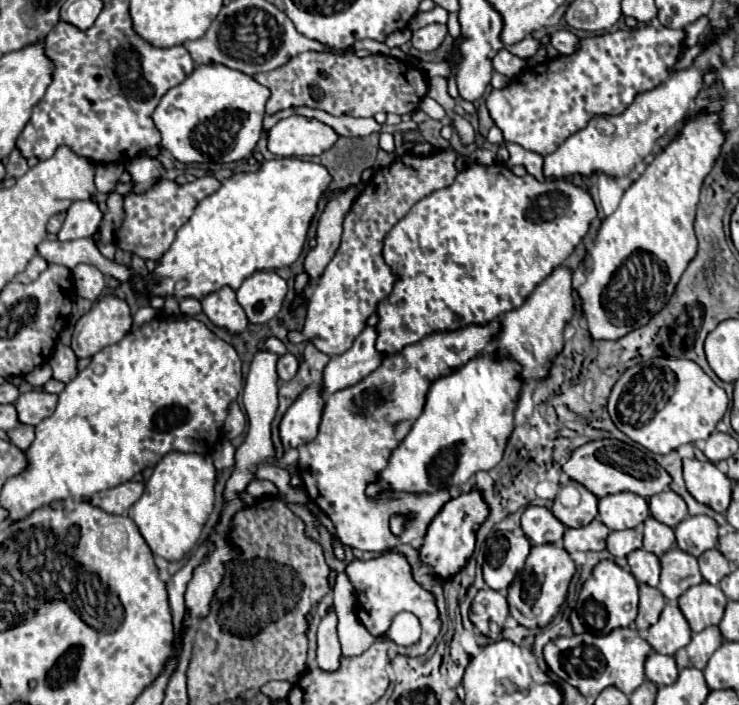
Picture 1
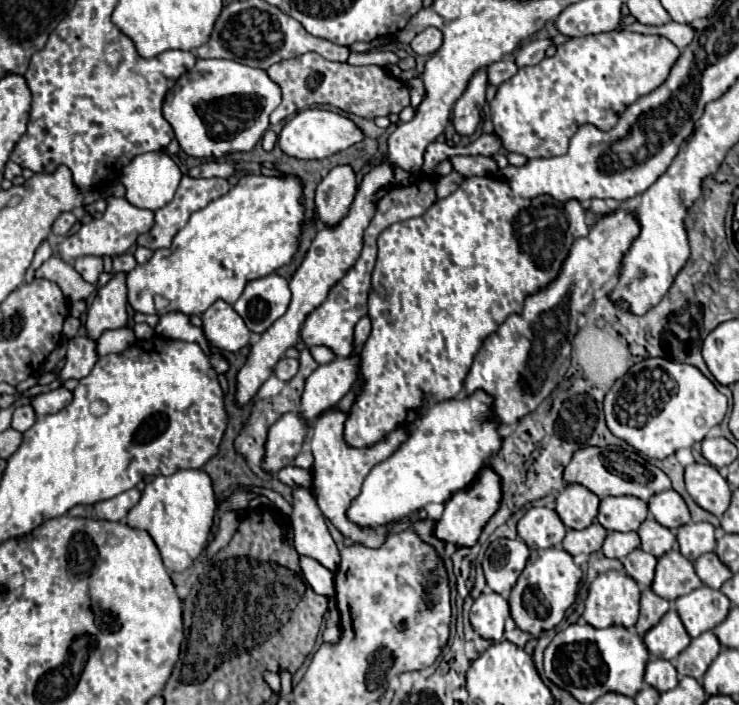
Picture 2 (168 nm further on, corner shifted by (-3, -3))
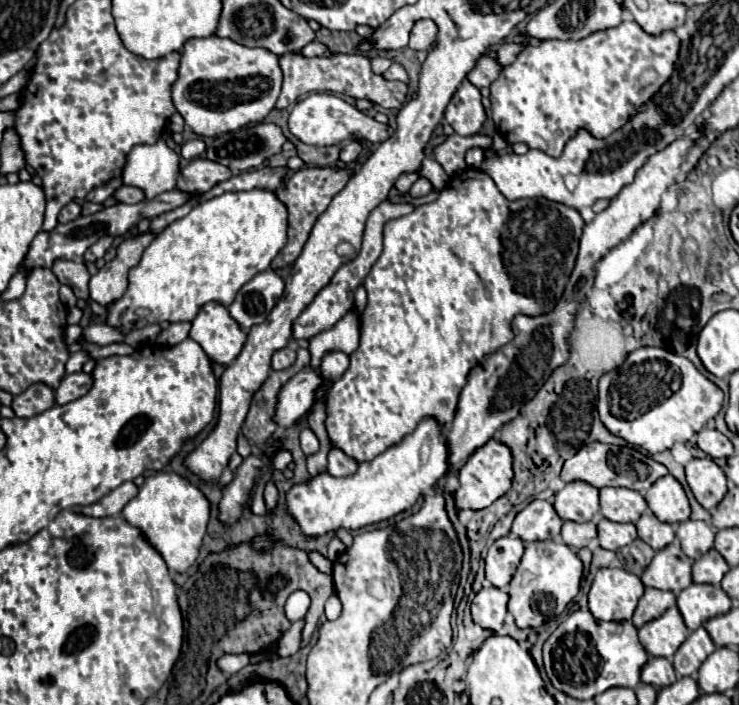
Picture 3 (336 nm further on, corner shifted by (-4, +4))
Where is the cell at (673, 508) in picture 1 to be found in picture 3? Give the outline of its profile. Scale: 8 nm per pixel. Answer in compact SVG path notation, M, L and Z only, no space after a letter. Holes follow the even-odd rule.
M660 477L646 493L646 503L652 509L652 513L670 525L682 523L690 517L690 505L688 497L682 489L682 485L672 477Z

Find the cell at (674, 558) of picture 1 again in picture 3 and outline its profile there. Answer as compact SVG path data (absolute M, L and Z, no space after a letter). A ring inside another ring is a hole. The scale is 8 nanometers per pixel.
M676 539L668 547L656 551L652 563L642 573L642 583L654 589L666 589L676 593L678 607L678 593L692 585L692 559L684 555L680 549L680 541Z

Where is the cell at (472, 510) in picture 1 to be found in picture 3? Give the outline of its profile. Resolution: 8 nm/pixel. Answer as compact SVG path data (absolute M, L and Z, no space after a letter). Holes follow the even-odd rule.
M490 439L460 469L460 489L454 493L456 507L458 509L484 509L484 507L488 507L490 503L494 503L498 497L502 497L510 489L512 477L514 477L514 473L512 473L510 449L504 443Z

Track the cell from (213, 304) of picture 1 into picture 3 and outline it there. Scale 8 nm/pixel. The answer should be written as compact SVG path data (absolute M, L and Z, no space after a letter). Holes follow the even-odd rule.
M206 303L192 321L190 339L194 339L212 363L232 363L244 347L246 333L218 303Z

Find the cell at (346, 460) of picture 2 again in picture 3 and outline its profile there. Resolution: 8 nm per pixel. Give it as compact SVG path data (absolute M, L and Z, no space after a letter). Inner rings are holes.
M330 449L328 455L328 473L334 477L346 477L346 475L354 475L358 469L358 463L354 459L350 459L348 455L344 455L338 449Z

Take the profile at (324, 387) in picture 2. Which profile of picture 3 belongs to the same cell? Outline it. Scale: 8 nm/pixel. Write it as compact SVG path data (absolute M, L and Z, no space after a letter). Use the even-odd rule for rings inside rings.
M308 367L288 379L288 383L284 383L284 387L280 389L280 399L276 401L276 415L272 417L276 419L276 425L288 429L300 417L304 417L310 411L314 393L322 381L324 379L320 371L312 371Z

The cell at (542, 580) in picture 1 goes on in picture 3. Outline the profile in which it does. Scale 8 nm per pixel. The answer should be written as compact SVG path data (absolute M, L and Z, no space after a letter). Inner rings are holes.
M532 541L526 543L522 561L508 585L508 611L514 615L520 629L540 627L542 623L558 617L566 605L578 595L582 579L582 561L564 543Z

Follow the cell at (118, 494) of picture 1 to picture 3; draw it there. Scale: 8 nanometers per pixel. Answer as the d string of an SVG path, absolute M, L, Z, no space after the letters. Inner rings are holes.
M126 481L120 487L112 489L108 495L104 495L99 502L85 507L78 507L77 511L97 518L118 515L124 509L124 505L132 497L136 497L136 493L138 493L138 487L132 481Z

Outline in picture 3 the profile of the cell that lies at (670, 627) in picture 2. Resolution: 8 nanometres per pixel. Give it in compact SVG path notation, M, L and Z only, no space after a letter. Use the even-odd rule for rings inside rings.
M670 607L662 617L648 621L638 629L640 643L652 657L670 659L682 641L690 635L678 607Z

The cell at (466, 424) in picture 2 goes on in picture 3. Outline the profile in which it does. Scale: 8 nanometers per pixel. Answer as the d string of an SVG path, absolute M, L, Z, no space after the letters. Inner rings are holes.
M424 419L402 443L386 449L370 463L360 463L354 475L332 477L328 473L318 473L304 483L292 485L286 491L288 513L296 519L306 537L318 537L330 531L336 533L342 527L354 531L410 509L418 495L432 491L448 469L448 447L440 441L440 433L442 429L434 419Z

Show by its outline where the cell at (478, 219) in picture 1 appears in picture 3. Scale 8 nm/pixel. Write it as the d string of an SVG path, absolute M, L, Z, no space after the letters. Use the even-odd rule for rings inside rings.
M466 169L458 175L454 175L452 181L448 183L448 187L438 195L436 201L416 207L416 211L412 211L410 215L388 221L386 227L384 227L384 251L382 251L382 255L378 257L378 261L372 265L370 273L364 279L364 287L366 287L366 293L368 293L368 303L366 303L366 309L362 311L364 319L360 317L360 345L350 355L350 367L346 369L346 373L340 379L330 383L328 395L326 395L326 421L324 421L324 425L326 425L332 447L344 451L348 457L352 457L358 463L372 461L376 455L384 453L388 447L398 445L404 439L404 435L412 433L424 417L436 419L440 423L440 427L450 423L454 419L456 405L458 405L458 395L460 395L462 387L468 381L470 369L480 365L482 359L486 359L488 355L492 355L494 351L498 351L502 345L506 345L512 339L512 319L518 313L536 317L536 315L544 315L544 313L552 311L552 307L556 305L556 301L564 293L564 287L568 283L568 275L572 273L572 267L576 263L578 239L580 239L582 227L584 227L582 217L574 209L568 209L566 205L560 205L560 203L554 203L554 201L548 201L548 199L508 201L498 191L492 177L486 175L484 171L478 171L478 169ZM518 285L528 285L528 295L522 295Z

